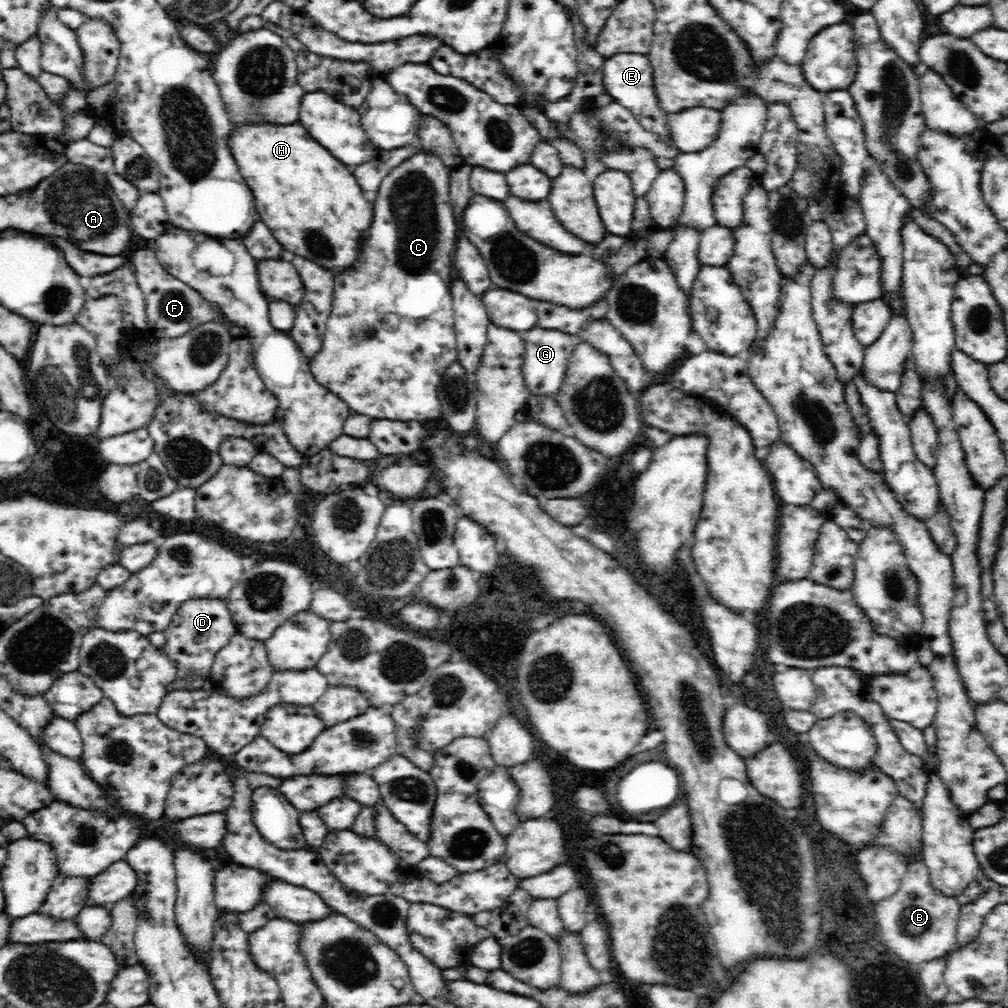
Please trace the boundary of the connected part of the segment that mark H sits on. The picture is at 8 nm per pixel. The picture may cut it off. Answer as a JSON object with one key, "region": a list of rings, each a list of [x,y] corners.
{"region":[[[296,121],[291,124],[242,123],[231,132],[227,146],[234,155],[240,174],[253,193],[255,209],[260,214],[260,221],[267,226],[272,237],[280,243],[284,251],[293,257],[302,256],[312,260],[322,268],[334,268],[334,273],[342,268],[350,268],[358,260],[358,236],[370,228],[370,202],[364,198],[362,188],[358,186],[352,168],[348,170],[340,160],[330,156],[314,137],[309,136],[306,128]]]}

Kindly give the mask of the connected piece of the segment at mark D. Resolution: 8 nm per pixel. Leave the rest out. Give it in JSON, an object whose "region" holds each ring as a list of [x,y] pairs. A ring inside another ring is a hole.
{"region":[[[199,597],[198,600],[186,600],[180,604],[173,614],[169,625],[163,630],[165,641],[158,648],[165,653],[168,659],[174,661],[180,679],[197,676],[202,684],[198,689],[209,689],[211,687],[211,668],[214,658],[224,646],[230,642],[230,638],[237,632],[233,617],[230,616],[226,599],[218,597]]]}

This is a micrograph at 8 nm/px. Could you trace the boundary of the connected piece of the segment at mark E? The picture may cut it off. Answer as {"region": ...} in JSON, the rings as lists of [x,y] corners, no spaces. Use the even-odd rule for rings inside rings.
{"region":[[[618,53],[604,58],[602,67],[602,84],[606,92],[625,106],[646,131],[658,133],[663,142],[673,146],[672,136],[669,136],[669,114],[661,107],[658,108],[656,93],[653,88],[653,67],[649,57],[643,54]]]}

